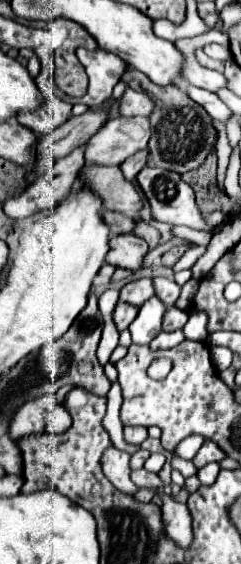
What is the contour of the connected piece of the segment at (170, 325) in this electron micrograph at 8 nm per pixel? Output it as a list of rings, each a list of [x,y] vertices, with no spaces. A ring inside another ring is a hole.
[[[169,307],[167,313],[163,315],[163,331],[175,331],[175,329],[181,329],[185,323],[187,323],[189,315],[187,311],[179,309],[179,307]]]

